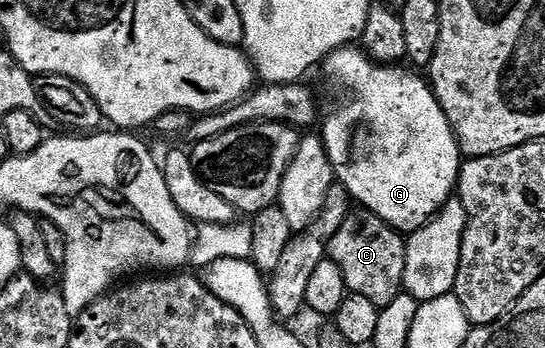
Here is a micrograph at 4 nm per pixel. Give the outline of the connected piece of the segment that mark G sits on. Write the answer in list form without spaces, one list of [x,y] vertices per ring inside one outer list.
[[[349,44],[343,46],[341,50],[336,50],[329,54],[322,63],[322,70],[328,73],[328,78],[338,85],[344,86],[344,90],[348,94],[352,94],[349,102],[344,102],[328,119],[324,122],[324,131],[322,137],[324,139],[324,147],[330,156],[330,164],[332,165],[332,173],[338,179],[339,185],[346,188],[349,199],[353,203],[359,204],[363,209],[369,210],[372,214],[378,215],[386,224],[390,224],[394,229],[401,232],[411,232],[424,226],[425,223],[439,212],[440,208],[453,197],[454,191],[457,189],[460,181],[460,168],[462,165],[462,155],[460,153],[460,143],[456,140],[456,134],[452,131],[450,120],[446,120],[446,112],[441,108],[436,94],[432,91],[431,85],[423,77],[419,78],[411,69],[402,69],[399,65],[379,65],[371,61],[363,49],[357,48],[355,45]]]

